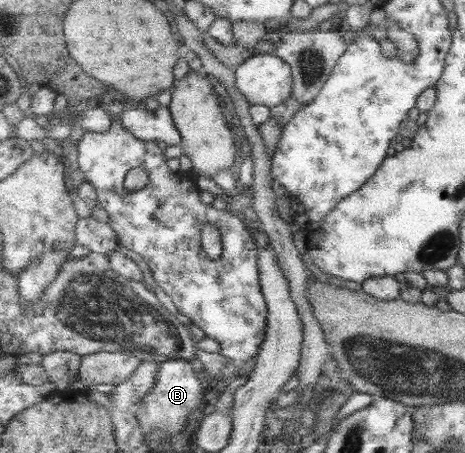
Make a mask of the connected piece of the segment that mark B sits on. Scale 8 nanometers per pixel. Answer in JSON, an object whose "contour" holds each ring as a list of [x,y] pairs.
{"contour":[[[168,360],[162,363],[156,389],[148,393],[135,408],[137,417],[144,426],[146,437],[152,430],[158,429],[168,430],[172,436],[183,432],[188,424],[190,413],[204,406],[205,386],[198,379],[197,371],[198,364],[188,360]]]}

